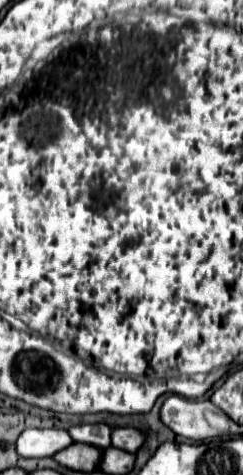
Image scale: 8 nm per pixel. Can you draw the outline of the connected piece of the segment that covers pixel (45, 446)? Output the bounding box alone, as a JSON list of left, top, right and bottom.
[17,429,73,457]

